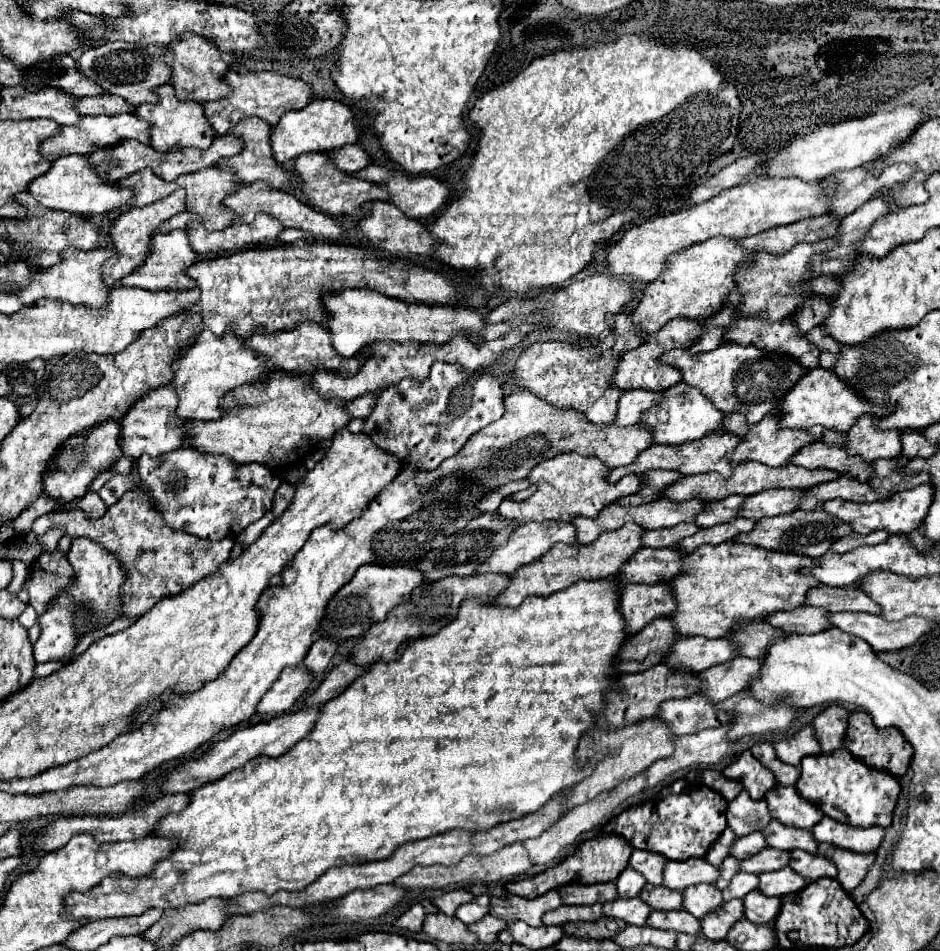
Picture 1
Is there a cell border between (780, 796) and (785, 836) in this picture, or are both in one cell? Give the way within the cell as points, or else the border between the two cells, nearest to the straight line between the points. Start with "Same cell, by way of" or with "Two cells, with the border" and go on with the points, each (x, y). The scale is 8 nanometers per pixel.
Two cells, with the border (772, 819), (776, 819), (777, 821), (780, 821), (781, 823), (788, 825), (789, 827), (811, 830)

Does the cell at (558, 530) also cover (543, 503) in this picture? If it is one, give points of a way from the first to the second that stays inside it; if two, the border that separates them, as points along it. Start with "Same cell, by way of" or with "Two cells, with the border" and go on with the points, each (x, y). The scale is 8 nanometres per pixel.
Two cells, with the border (520, 524), (541, 521), (553, 522), (558, 520), (571, 522)

